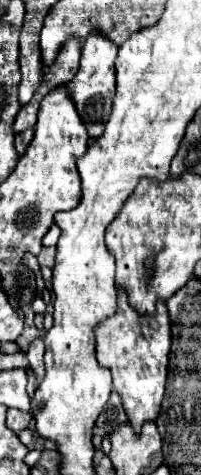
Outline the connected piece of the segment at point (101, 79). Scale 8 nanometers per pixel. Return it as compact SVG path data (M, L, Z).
M91 34L85 44L83 44L83 52L81 52L81 66L77 76L67 84L71 100L77 108L77 114L81 116L83 124L87 126L87 132L93 140L97 140L101 136L101 130L111 114L111 106L113 106L113 96L115 96L115 70L113 70L113 62L117 56L117 46L97 34Z

